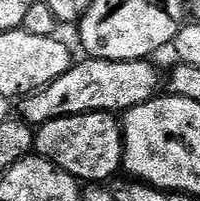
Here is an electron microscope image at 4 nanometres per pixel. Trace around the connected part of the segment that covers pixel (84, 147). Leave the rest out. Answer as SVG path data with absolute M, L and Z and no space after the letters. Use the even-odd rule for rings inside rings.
M91 112L51 120L36 127L35 150L40 157L54 162L63 172L67 172L82 184L108 183L118 177L125 161L125 131L122 119L115 114Z

